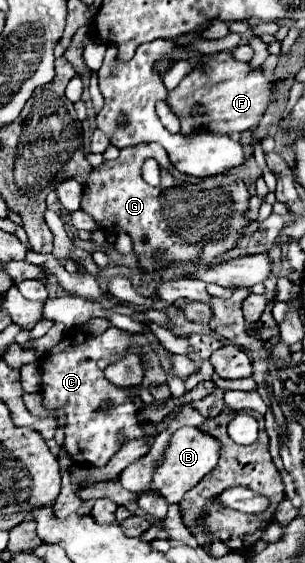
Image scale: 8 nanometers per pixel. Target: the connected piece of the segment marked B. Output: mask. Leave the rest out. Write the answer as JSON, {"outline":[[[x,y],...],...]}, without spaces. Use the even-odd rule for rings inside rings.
{"outline":[[[182,427],[172,435],[164,461],[156,469],[150,489],[164,495],[168,503],[180,503],[184,493],[190,491],[206,473],[210,473],[216,467],[218,455],[220,455],[218,439],[214,439],[210,433],[204,433],[200,427]]]}

